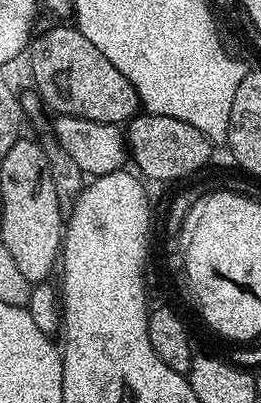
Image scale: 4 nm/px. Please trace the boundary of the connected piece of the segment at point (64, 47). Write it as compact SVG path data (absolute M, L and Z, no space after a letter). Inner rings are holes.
M55 25L59 27L51 27L48 31L43 31L34 36L29 44L29 56L31 55L31 79L35 82L34 90L37 92L42 106L44 108L52 107L55 115L72 115L73 117L85 117L89 121L101 121L102 123L126 124L128 121L140 114L141 104L137 93L133 89L133 85L129 85L129 81L125 77L125 73L121 73L113 64L109 62L109 57L105 57L105 53L101 53L101 49L97 49L97 45L93 45L93 41L89 41L80 33L78 27L74 25Z

